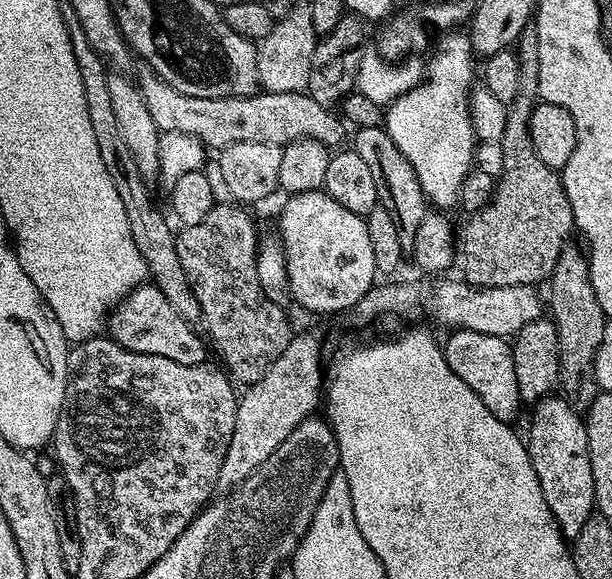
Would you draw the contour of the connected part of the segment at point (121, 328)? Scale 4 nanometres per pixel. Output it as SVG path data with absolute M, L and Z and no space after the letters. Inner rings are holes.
M152 282L131 290L107 317L108 335L127 350L135 350L139 354L159 354L159 358L171 358L171 362L179 362L183 366L206 363L206 341L201 341L189 328L192 328L190 321L181 317L179 310L175 310L175 306L163 298Z

